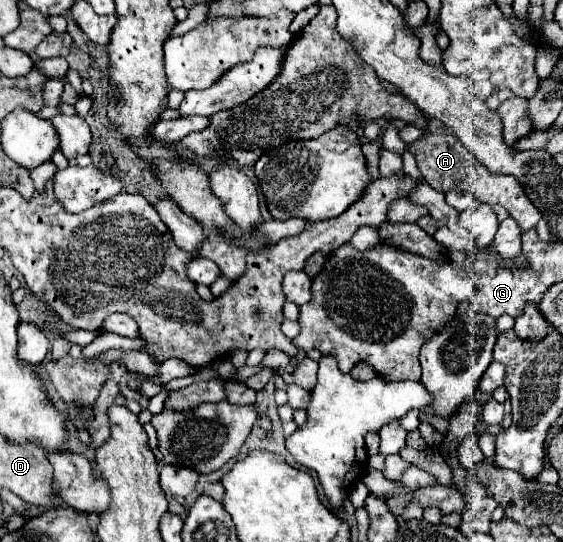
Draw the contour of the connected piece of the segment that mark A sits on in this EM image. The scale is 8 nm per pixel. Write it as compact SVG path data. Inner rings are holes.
M423 132L421 138L417 138L407 148L415 156L423 178L435 190L451 192L455 188L461 188L461 190L467 190L469 194L473 194L483 204L491 204L491 206L499 204L511 214L511 218L519 224L521 230L535 228L535 224L541 220L541 212L533 206L533 202L529 202L529 198L525 198L525 192L521 190L521 184L517 182L517 178L509 178L507 174L493 174L493 172L485 170L485 166L481 166L473 158L473 154L469 154L469 150L465 150L465 146L461 146L461 142L453 134Z

